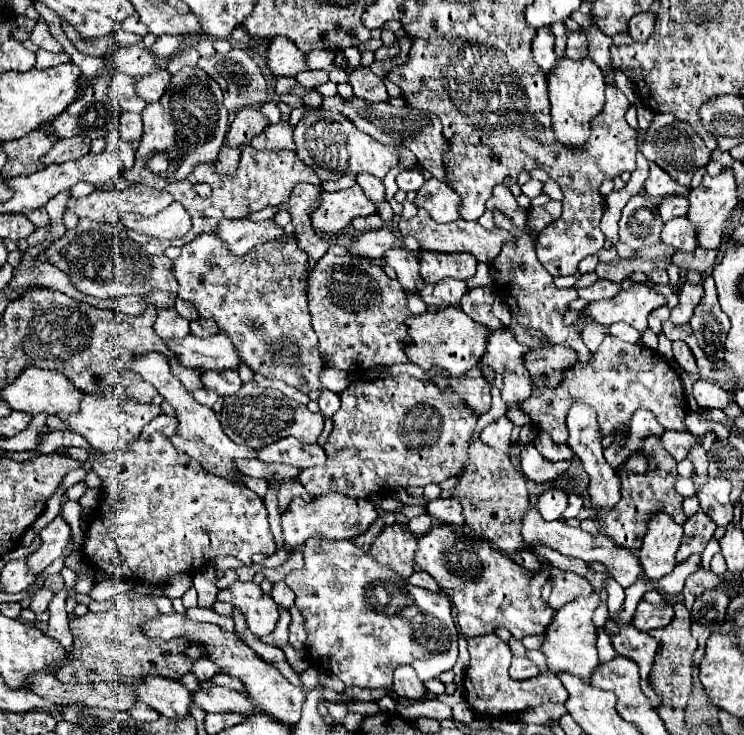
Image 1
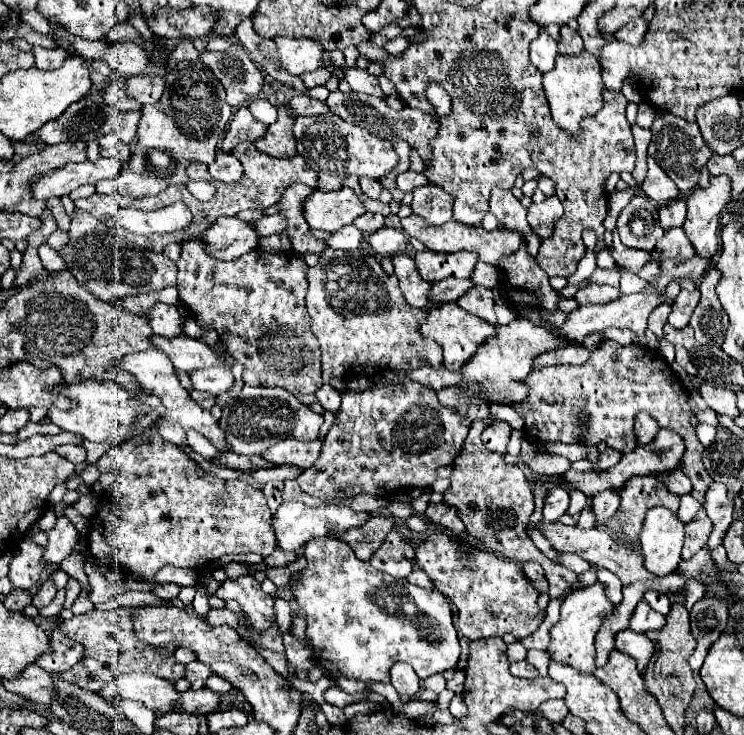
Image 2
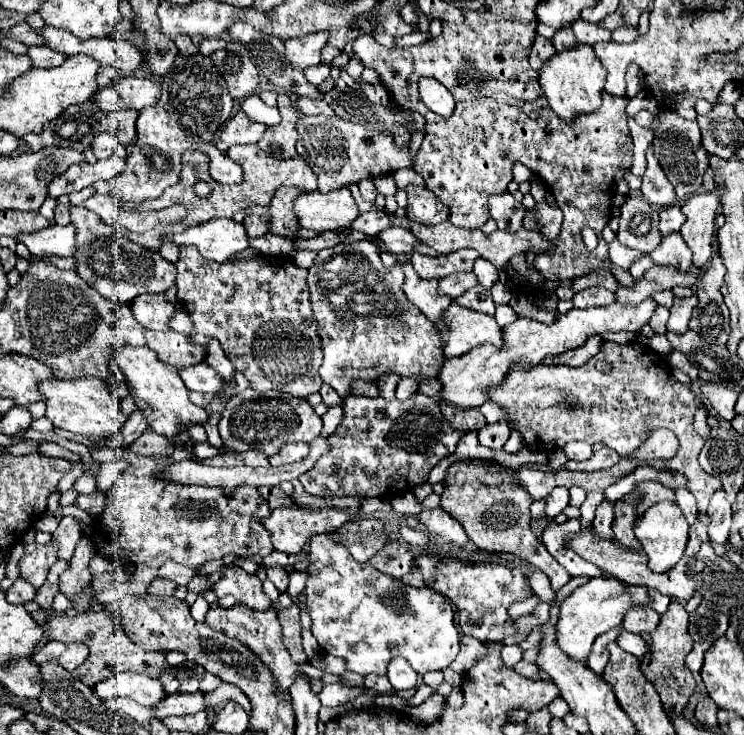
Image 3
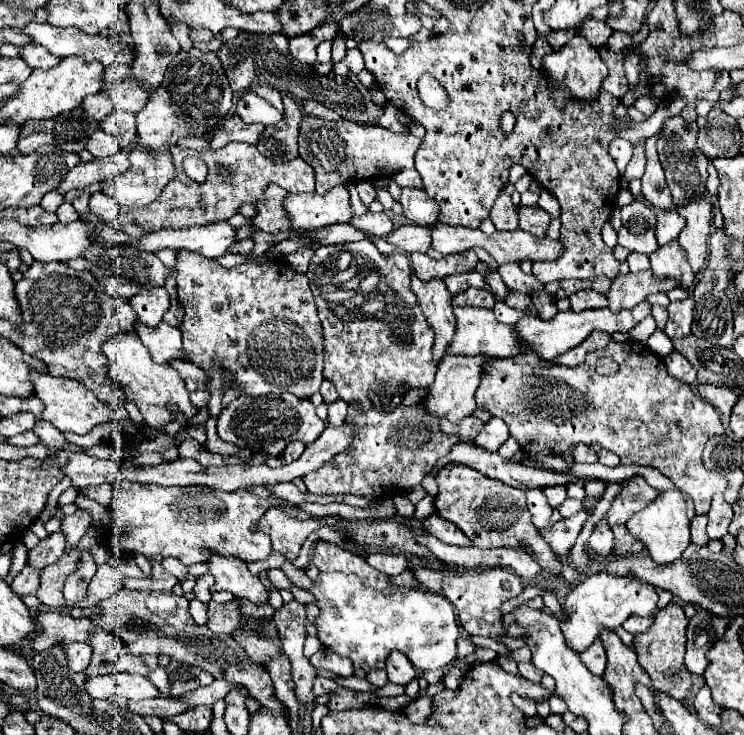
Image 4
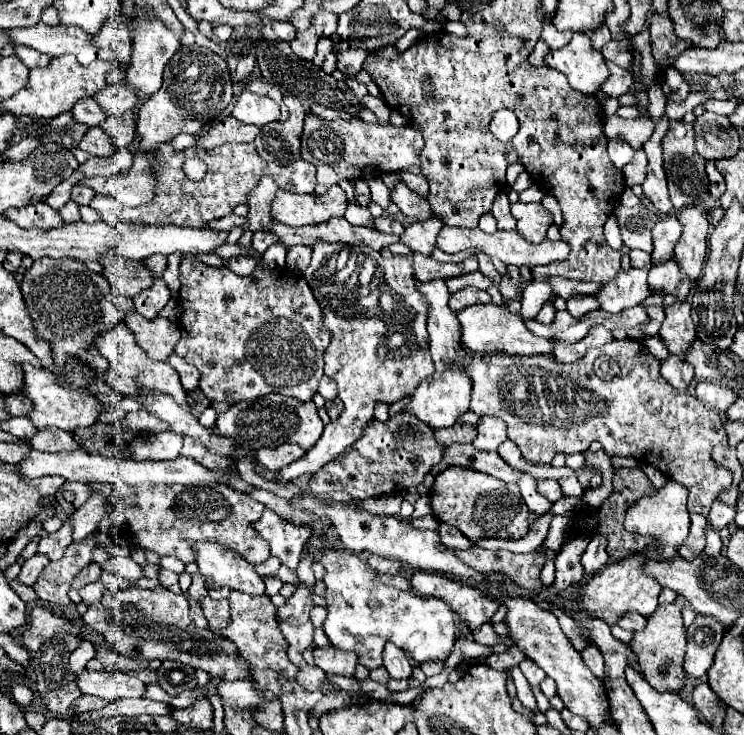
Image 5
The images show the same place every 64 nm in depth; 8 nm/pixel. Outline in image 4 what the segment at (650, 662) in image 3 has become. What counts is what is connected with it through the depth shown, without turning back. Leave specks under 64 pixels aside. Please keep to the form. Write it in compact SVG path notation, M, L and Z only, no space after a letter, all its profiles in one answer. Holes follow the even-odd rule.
M668 604L666 608L658 610L654 614L652 628L644 634L638 634L634 638L634 650L638 654L640 666L648 672L652 686L658 692L670 694L676 700L684 700L688 696L688 690L692 686L692 676L684 666L684 652L686 652L686 626L688 620L682 612L682 606L678 604Z

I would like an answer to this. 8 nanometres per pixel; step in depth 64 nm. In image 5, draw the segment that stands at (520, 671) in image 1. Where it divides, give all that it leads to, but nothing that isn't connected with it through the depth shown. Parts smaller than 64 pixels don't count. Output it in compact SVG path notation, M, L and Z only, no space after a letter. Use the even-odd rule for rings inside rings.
M522 660L520 662L520 670L522 670L522 674L526 676L526 680L530 682L530 684L540 684L544 678L546 678L546 674L542 672L542 668L540 666L536 666L532 660Z

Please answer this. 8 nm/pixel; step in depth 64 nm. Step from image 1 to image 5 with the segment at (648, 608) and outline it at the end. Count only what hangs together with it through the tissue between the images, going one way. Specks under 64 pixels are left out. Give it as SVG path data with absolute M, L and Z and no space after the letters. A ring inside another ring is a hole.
M626 612L626 614L620 616L620 620L618 620L618 626L620 626L620 628L632 630L632 632L644 628L644 624L646 624L646 618L640 616L638 612Z

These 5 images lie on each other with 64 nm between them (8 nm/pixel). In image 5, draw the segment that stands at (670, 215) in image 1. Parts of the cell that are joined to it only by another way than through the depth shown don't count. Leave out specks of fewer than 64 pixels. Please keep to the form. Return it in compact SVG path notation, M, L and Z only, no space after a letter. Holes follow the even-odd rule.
M674 214L664 216L664 218L660 218L660 222L656 222L656 226L652 228L652 240L654 240L652 266L660 266L660 264L664 264L664 260L672 258L672 250L680 238L680 232L682 232L682 228Z

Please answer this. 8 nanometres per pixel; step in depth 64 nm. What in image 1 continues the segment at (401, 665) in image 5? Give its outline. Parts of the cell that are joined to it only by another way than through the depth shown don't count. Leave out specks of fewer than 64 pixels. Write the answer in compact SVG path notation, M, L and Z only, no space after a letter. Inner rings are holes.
M400 666L394 672L394 684L392 690L400 696L400 698L408 698L408 700L420 700L426 692L424 684L418 680L416 672L412 666Z

